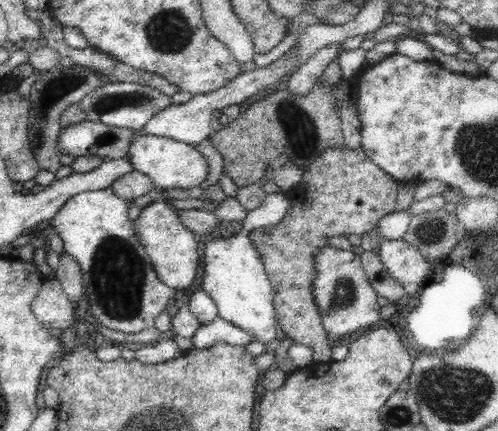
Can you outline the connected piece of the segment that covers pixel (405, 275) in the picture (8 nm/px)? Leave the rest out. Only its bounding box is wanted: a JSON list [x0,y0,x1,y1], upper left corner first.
[378,239,433,297]

